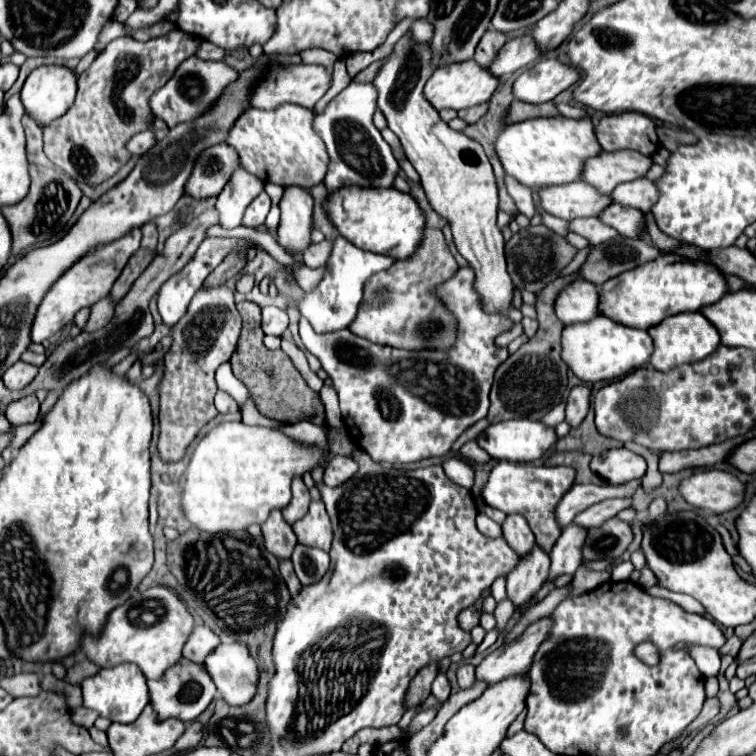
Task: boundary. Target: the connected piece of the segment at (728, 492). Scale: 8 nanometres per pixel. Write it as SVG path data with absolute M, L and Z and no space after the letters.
M712 469L684 479L680 483L680 493L690 505L720 515L744 503L746 485L732 473Z

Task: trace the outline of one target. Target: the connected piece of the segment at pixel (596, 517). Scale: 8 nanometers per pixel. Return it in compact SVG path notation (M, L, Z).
M608 499L588 507L584 513L580 513L574 519L574 523L584 527L600 527L608 519L614 519L622 509L628 509L630 505L632 505L632 499Z

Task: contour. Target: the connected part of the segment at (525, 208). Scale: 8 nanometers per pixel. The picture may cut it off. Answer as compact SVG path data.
M506 175L506 189L508 189L508 195L514 199L518 211L522 215L526 215L528 219L534 217L536 209L534 209L534 203L532 203L532 195L530 195L530 189L526 185L520 185L514 177Z

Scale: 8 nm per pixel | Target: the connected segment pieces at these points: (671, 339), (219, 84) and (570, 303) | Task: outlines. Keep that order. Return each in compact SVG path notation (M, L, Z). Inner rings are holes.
M680 313L680 315L666 317L662 323L650 327L648 335L654 341L654 353L650 357L650 363L658 371L668 371L676 365L700 361L720 345L720 335L716 333L714 325L710 325L710 321L700 317L700 313Z
M190 57L180 63L174 77L156 93L156 97L150 99L150 107L156 117L164 119L168 127L174 127L210 111L214 107L214 101L218 101L224 89L236 79L238 79L238 71L234 71L222 61L202 61L198 57Z
M572 281L556 297L556 317L564 325L590 321L598 315L598 287L590 281Z

